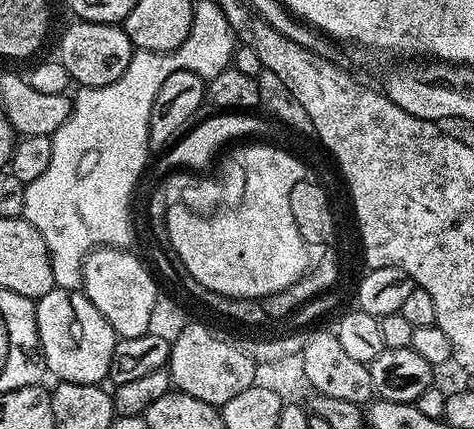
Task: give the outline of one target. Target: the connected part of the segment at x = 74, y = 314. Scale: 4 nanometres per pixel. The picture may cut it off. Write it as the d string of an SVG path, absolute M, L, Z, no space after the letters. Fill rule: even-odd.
M52 289L37 299L34 311L42 361L45 369L55 374L58 382L97 386L109 379L112 352L116 348L119 336L114 333L112 324L81 289Z

